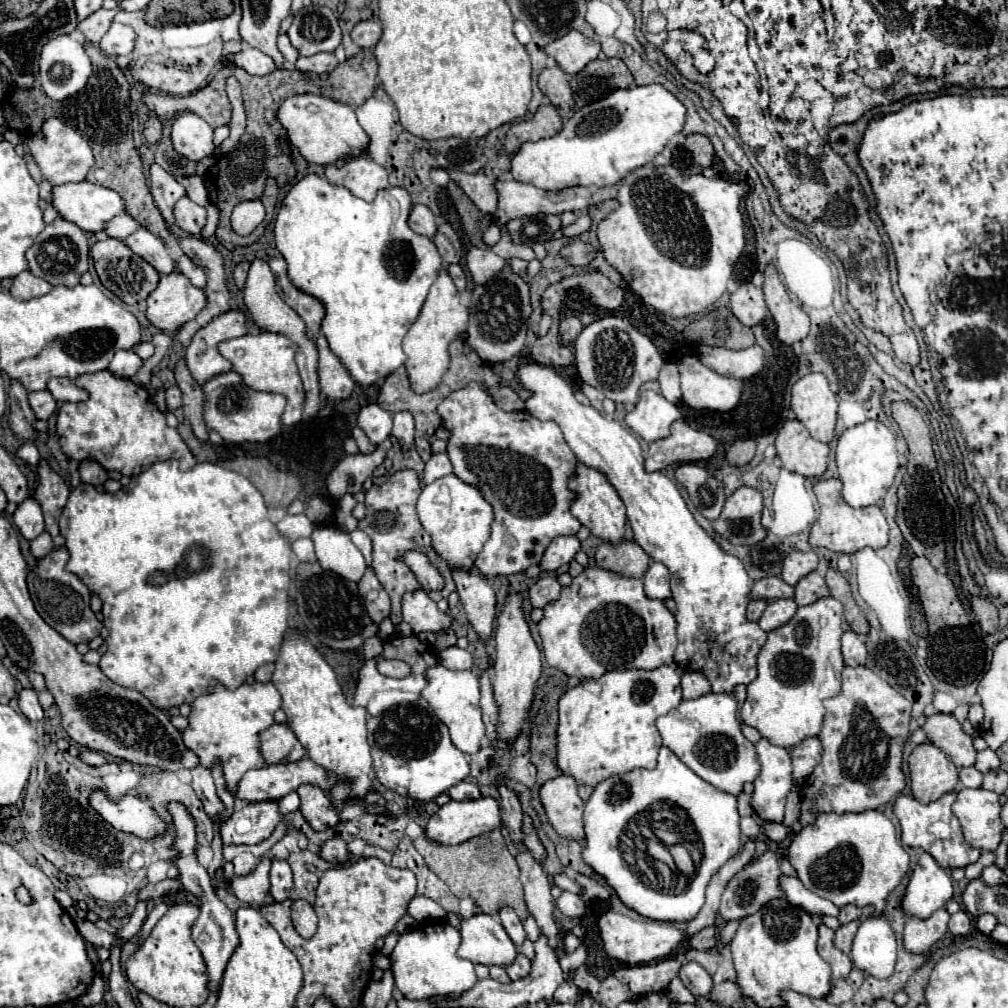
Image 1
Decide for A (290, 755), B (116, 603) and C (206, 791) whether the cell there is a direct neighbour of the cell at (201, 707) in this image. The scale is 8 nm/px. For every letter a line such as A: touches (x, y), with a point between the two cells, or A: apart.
A: touches (260, 743)
B: touches (220, 683)
C: touches (204, 766)

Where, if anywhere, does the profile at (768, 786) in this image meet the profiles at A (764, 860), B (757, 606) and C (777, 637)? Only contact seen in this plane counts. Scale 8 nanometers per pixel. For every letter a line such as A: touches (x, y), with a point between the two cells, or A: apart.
A: apart
B: apart
C: touches (774, 744)

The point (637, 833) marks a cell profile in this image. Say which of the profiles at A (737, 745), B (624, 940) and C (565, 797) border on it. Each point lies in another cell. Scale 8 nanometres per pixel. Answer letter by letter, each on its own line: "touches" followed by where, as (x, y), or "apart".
A: touches (696, 773)
B: touches (663, 920)
C: touches (584, 822)

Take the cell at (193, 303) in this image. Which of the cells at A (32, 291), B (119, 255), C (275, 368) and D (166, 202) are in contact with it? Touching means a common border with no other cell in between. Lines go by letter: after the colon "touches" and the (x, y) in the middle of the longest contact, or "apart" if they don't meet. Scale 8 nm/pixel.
A: apart
B: touches (153, 289)
C: apart
D: apart

